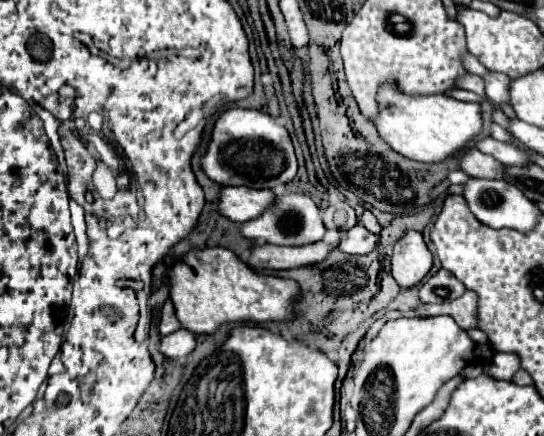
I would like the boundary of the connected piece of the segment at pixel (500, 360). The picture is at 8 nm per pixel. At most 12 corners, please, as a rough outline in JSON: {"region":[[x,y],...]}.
{"region":[[495,354],[487,374],[495,380],[511,380],[519,370],[515,354]]}

